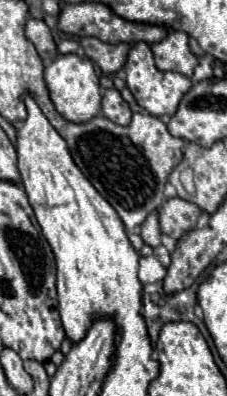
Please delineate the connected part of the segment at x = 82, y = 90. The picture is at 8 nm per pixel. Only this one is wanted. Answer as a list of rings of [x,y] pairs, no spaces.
[[[75,53],[57,57],[47,69],[45,69],[45,81],[49,87],[51,101],[55,109],[63,115],[63,119],[71,123],[87,123],[101,111],[101,87],[99,77],[95,73],[93,63],[85,57],[79,57]]]

